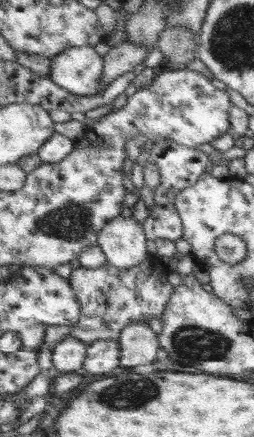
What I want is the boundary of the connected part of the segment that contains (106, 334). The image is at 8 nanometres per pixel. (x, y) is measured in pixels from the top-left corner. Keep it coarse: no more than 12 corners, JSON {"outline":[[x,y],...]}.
{"outline":[[148,257],[135,268],[74,269],[82,318],[51,327],[119,341],[127,325],[161,318],[174,287]]}

